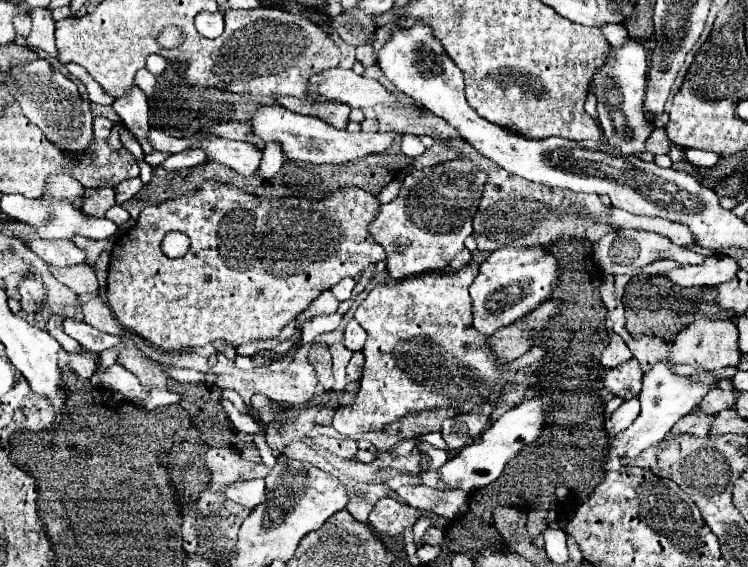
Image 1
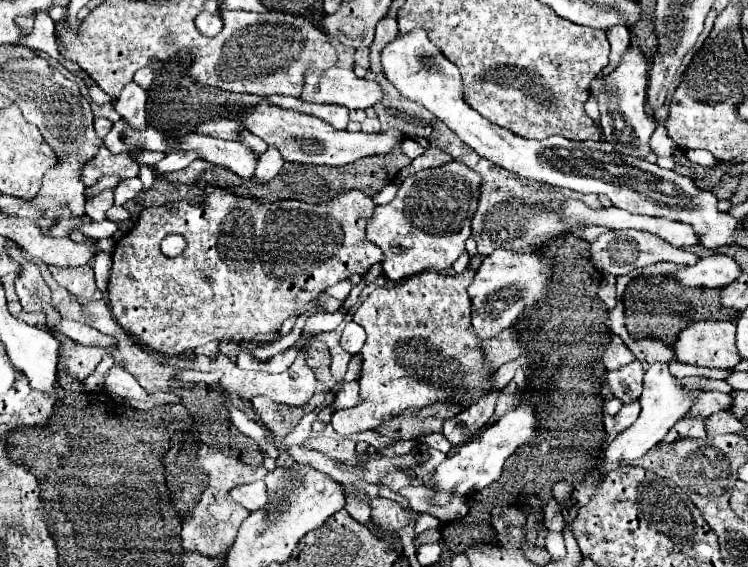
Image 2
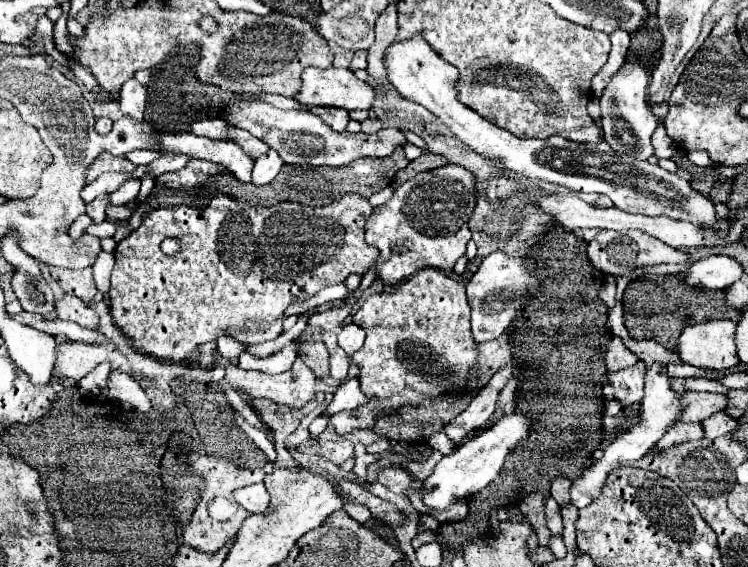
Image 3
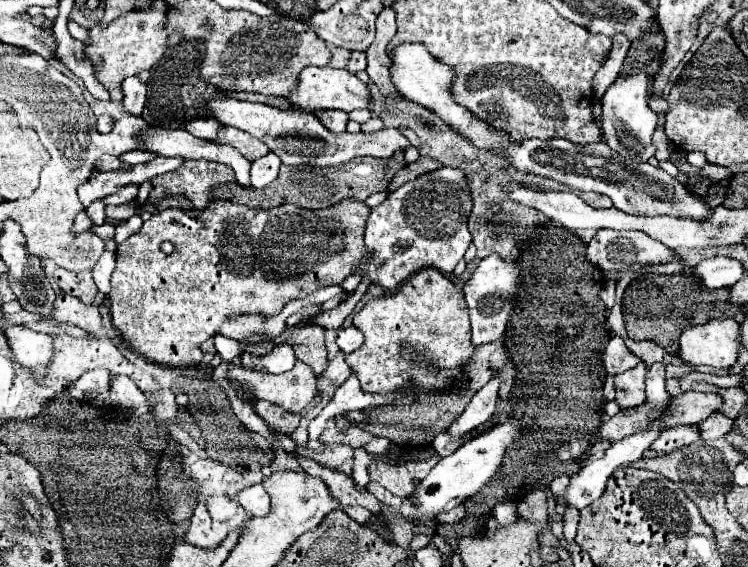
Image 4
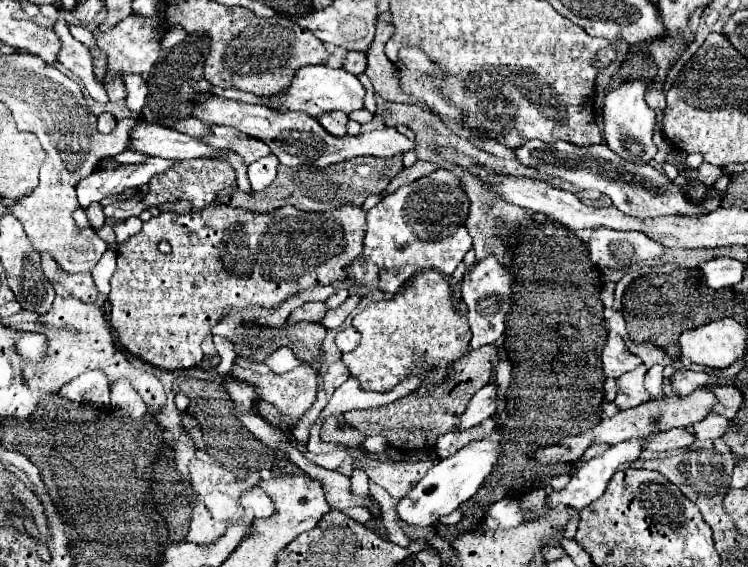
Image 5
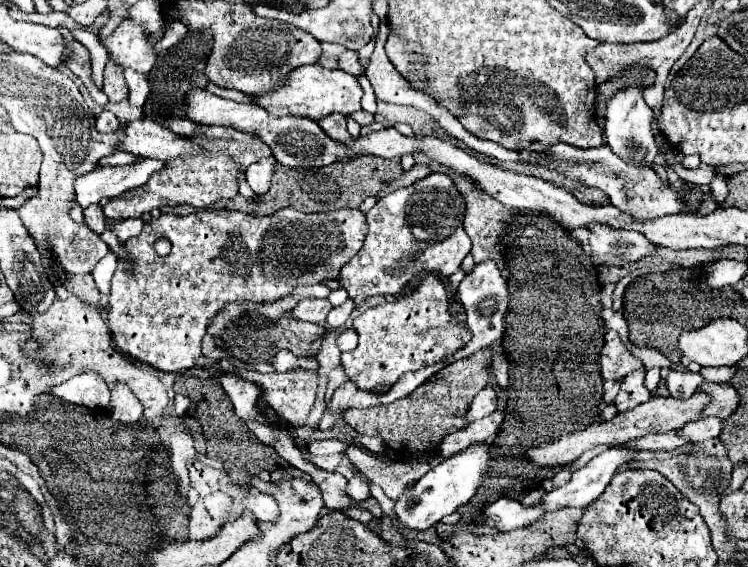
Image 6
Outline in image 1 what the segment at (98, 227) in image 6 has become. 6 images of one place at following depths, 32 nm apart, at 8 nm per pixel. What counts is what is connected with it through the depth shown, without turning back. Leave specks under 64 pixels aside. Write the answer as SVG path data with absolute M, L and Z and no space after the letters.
M84 188L82 196L82 210L92 214L92 216L104 216L108 208L116 204L114 200L114 190L112 188Z

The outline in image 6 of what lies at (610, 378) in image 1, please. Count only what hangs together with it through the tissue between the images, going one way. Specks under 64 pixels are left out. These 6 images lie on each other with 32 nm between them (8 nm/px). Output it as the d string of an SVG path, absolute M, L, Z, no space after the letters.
M642 366L640 370L634 370L620 380L620 392L614 400L618 412L632 410L638 404L644 404L652 398L652 394L644 388L644 374L646 374L646 368Z

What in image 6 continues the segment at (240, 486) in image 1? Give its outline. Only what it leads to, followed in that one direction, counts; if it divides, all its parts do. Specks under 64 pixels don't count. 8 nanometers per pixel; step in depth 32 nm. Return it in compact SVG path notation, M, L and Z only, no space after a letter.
M258 490L248 492L248 496L244 498L244 506L250 512L254 512L256 520L268 520L268 522L272 522L278 516L278 508L276 508L276 502L272 500L272 496L268 496L264 492L258 492Z

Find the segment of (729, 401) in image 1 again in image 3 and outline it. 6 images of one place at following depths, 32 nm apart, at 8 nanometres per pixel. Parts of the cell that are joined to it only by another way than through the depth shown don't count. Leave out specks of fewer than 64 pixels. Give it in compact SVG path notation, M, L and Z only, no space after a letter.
M688 392L684 396L686 410L680 416L684 422L702 422L710 414L720 412L728 406L728 396L726 394L710 394L710 392Z

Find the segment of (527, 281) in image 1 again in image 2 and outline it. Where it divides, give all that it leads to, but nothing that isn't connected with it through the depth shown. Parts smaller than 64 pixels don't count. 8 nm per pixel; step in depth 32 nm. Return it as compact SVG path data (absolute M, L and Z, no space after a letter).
M498 248L490 256L484 258L478 268L472 284L468 286L468 294L472 300L472 326L480 338L492 338L500 330L512 326L522 312L534 308L538 300L548 294L548 280L552 280L552 260L532 252L532 256Z

